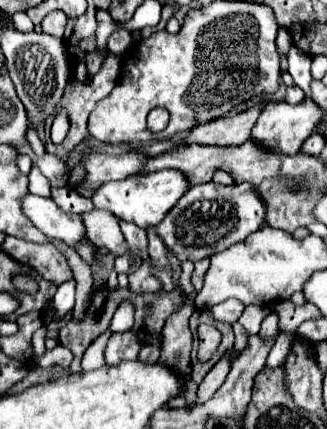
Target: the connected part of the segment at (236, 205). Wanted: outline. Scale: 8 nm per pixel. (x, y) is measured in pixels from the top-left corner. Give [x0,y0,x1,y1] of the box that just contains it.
[157,181,265,261]

